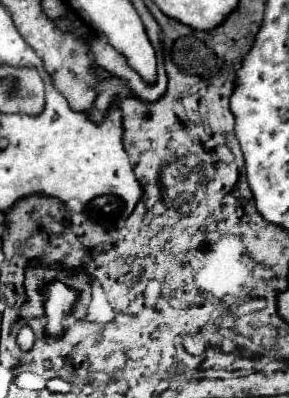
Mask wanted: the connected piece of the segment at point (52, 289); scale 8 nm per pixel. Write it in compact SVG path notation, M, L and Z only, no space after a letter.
M53 282L45 288L45 316L47 316L47 334L61 336L63 334L63 320L69 316L73 302L77 300L77 292L69 290L61 282Z

